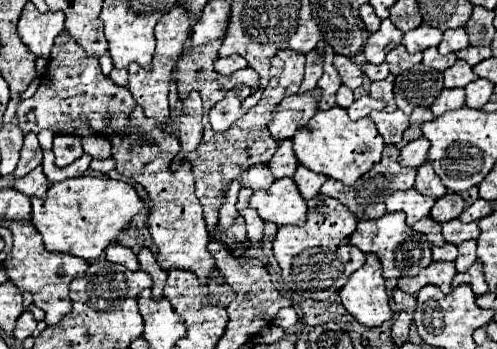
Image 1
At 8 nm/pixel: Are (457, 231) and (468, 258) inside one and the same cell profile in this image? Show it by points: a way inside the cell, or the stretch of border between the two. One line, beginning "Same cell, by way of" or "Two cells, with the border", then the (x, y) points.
Two cells, with the border (457, 246), (460, 246), (464, 241), (470, 239), (476, 240)

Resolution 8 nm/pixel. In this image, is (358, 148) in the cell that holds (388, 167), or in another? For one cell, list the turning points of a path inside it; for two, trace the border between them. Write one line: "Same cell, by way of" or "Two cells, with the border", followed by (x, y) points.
Two cells, with the border (342, 185), (352, 186), (354, 183), (359, 182), (368, 171), (371, 171), (372, 167), (382, 160), (385, 144)

